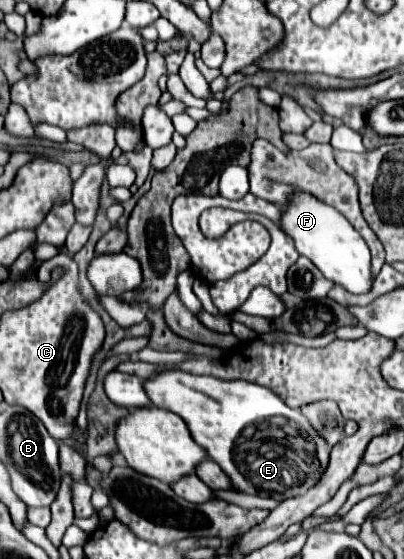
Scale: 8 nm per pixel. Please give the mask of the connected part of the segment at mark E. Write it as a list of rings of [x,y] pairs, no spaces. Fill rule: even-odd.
[[[166,369],[166,373],[158,373],[158,377],[150,377],[150,381],[144,381],[144,389],[150,397],[150,403],[160,409],[168,409],[184,419],[192,439],[202,449],[206,449],[206,455],[222,467],[230,481],[234,481],[234,491],[238,493],[284,501],[306,493],[328,467],[326,441],[316,433],[316,429],[298,409],[288,407],[280,397],[276,397],[270,389],[264,389],[262,385],[248,381],[224,381],[210,375],[202,377],[194,373],[182,373],[180,369]]]

